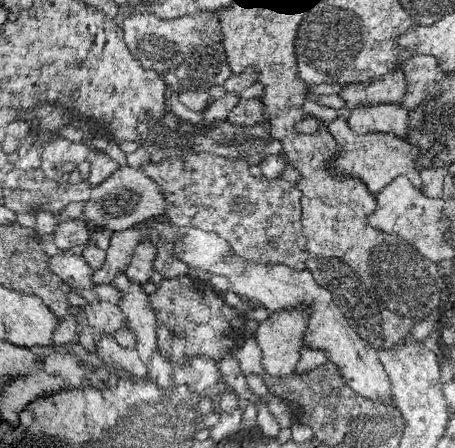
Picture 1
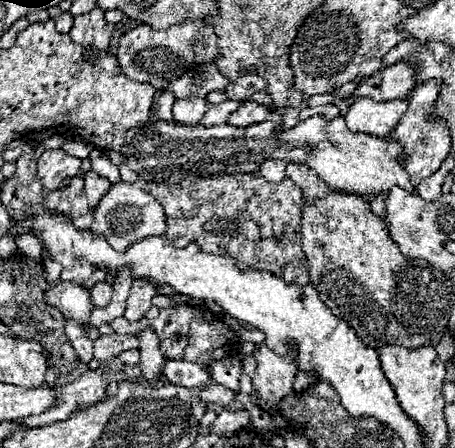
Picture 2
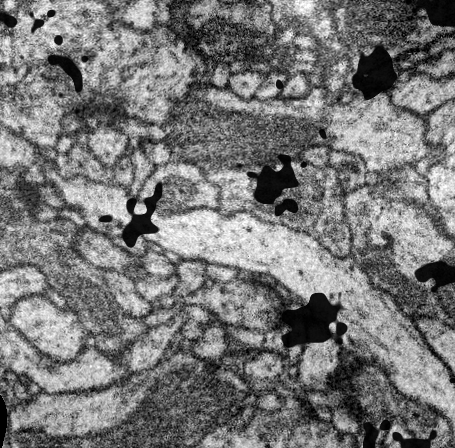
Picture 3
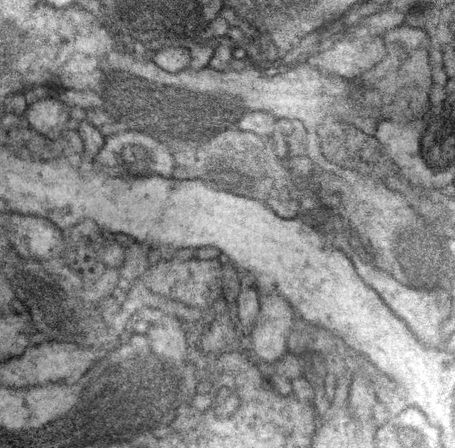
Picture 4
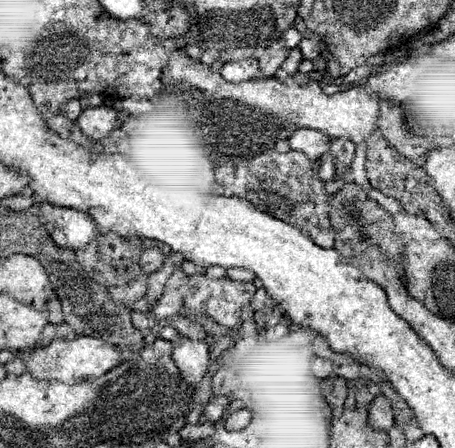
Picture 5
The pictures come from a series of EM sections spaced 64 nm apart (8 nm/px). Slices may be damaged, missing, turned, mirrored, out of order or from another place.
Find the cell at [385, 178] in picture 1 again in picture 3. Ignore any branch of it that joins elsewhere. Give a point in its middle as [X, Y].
[212, 128]

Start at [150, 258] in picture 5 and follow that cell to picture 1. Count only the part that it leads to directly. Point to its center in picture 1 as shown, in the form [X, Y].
[95, 257]

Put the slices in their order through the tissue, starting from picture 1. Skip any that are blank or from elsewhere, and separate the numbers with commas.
1, 2, 3, 4, 5

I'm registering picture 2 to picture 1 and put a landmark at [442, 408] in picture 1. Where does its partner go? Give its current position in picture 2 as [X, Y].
[445, 413]

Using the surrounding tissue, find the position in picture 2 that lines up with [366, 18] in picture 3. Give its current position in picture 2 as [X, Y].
[315, 47]

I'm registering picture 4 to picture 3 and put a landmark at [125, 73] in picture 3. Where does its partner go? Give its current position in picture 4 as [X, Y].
[55, 50]

